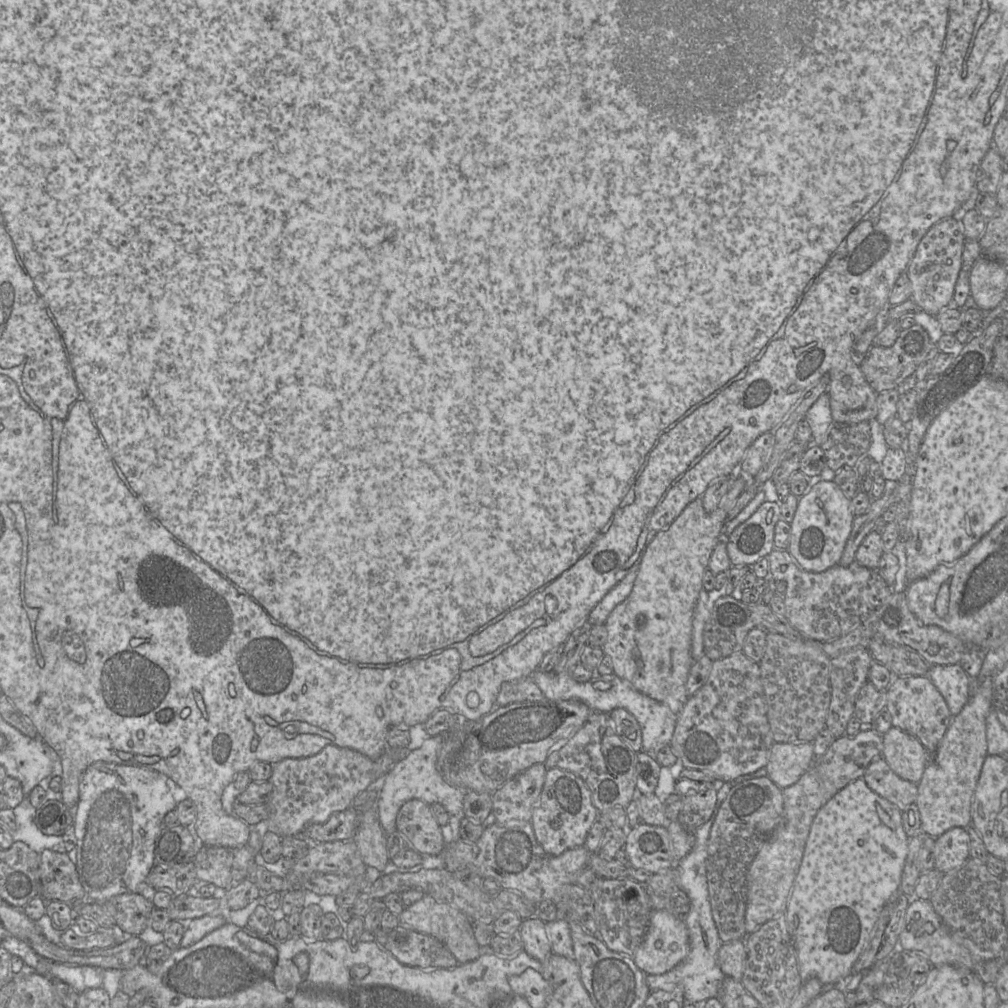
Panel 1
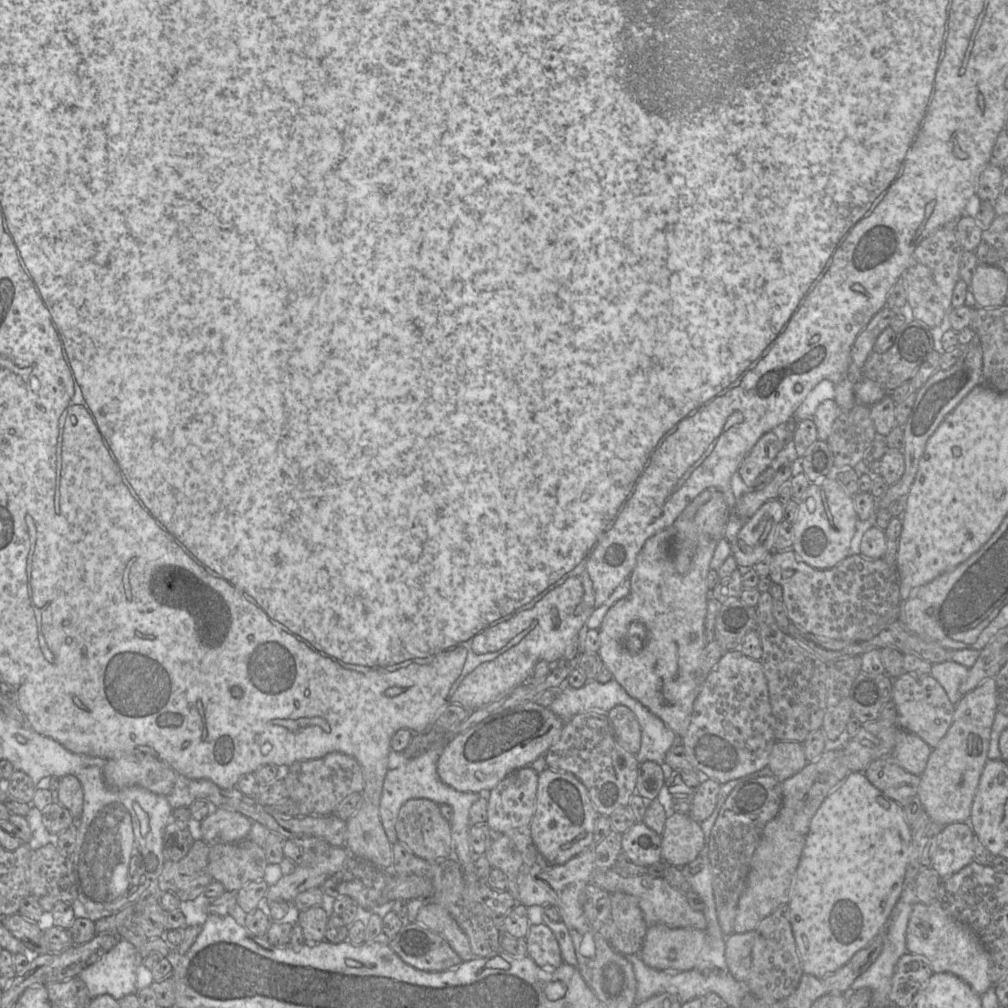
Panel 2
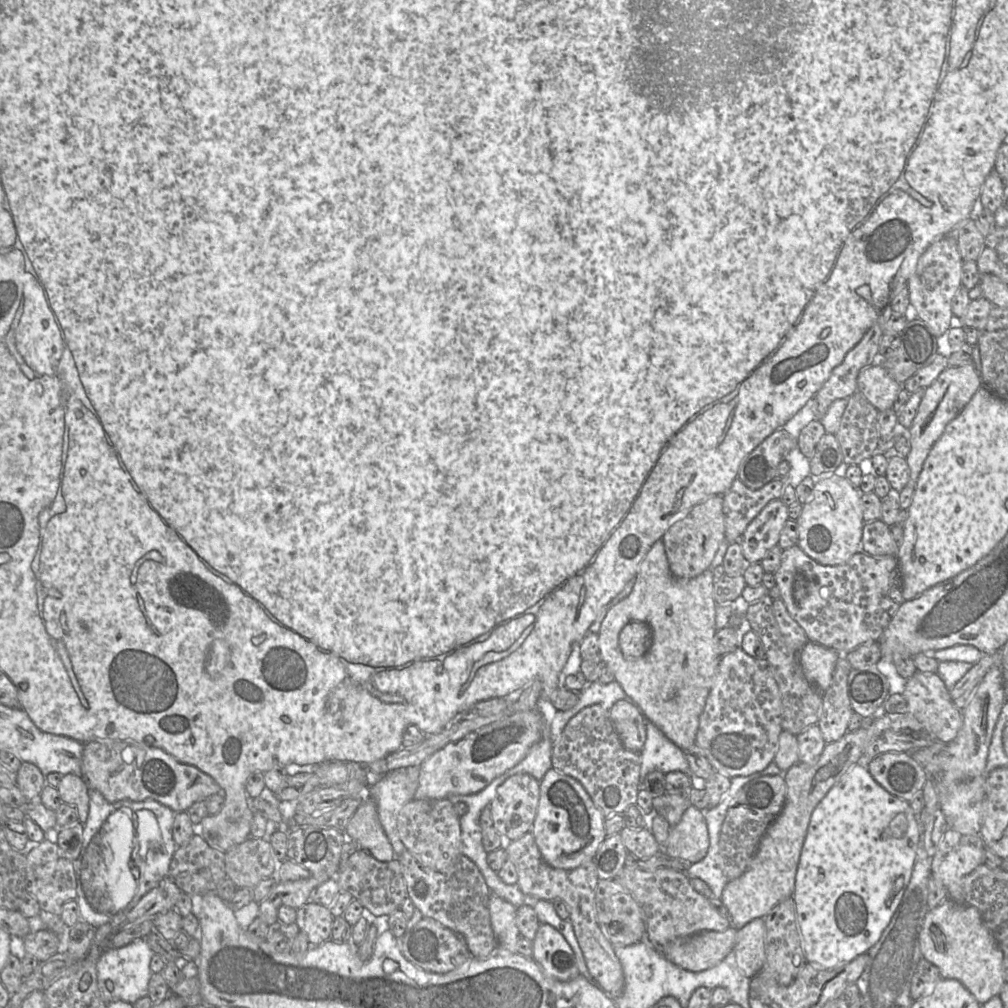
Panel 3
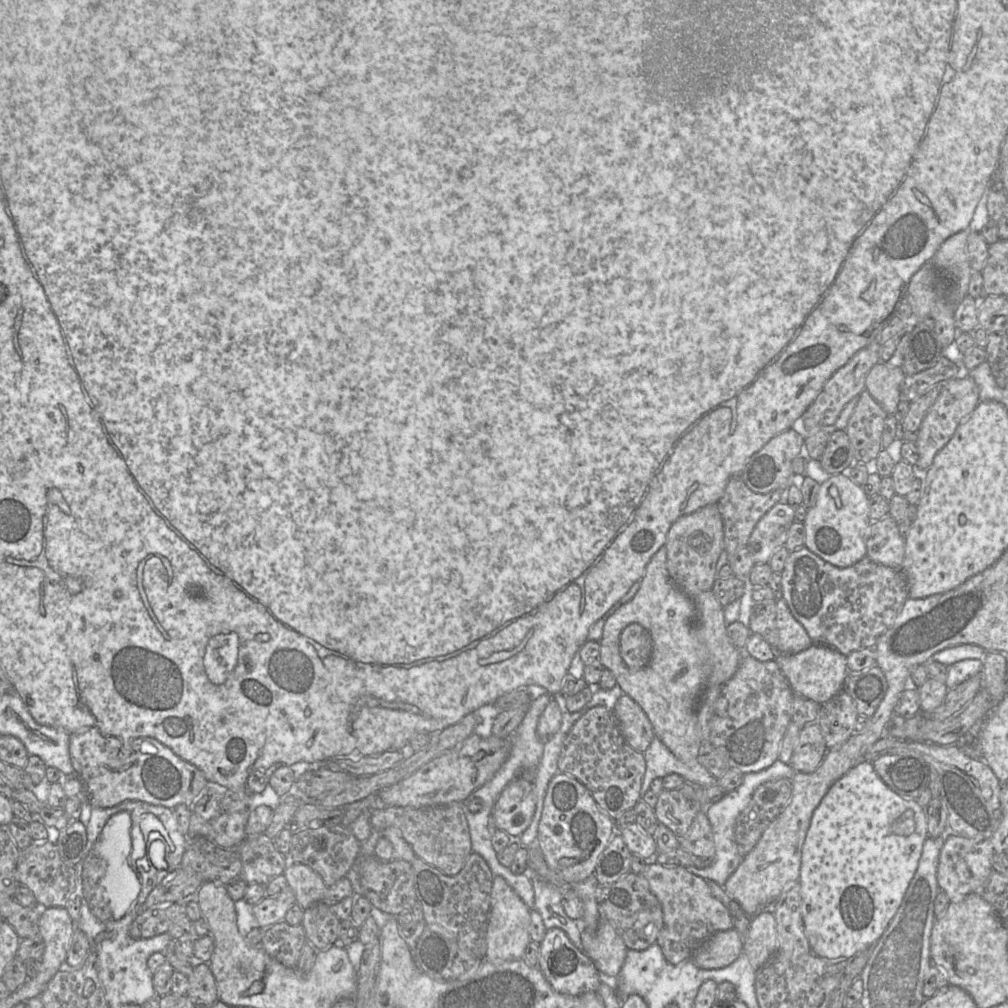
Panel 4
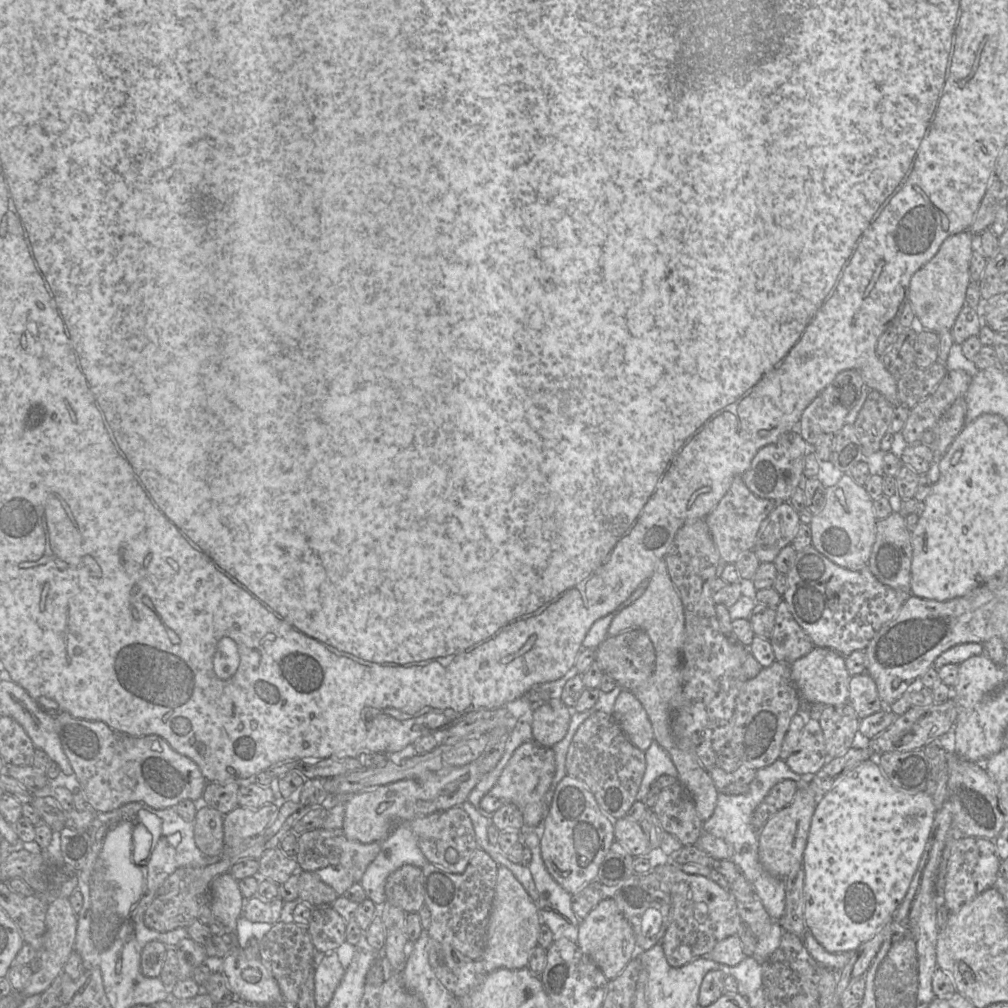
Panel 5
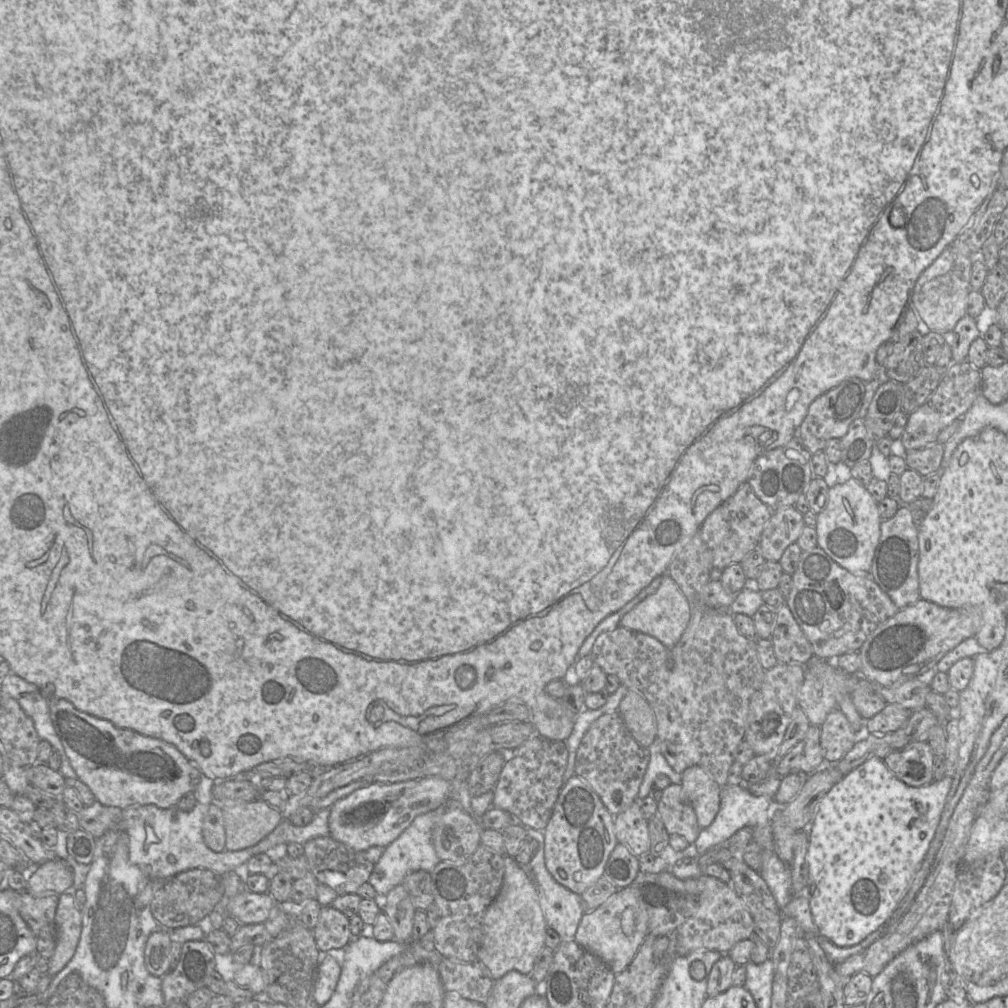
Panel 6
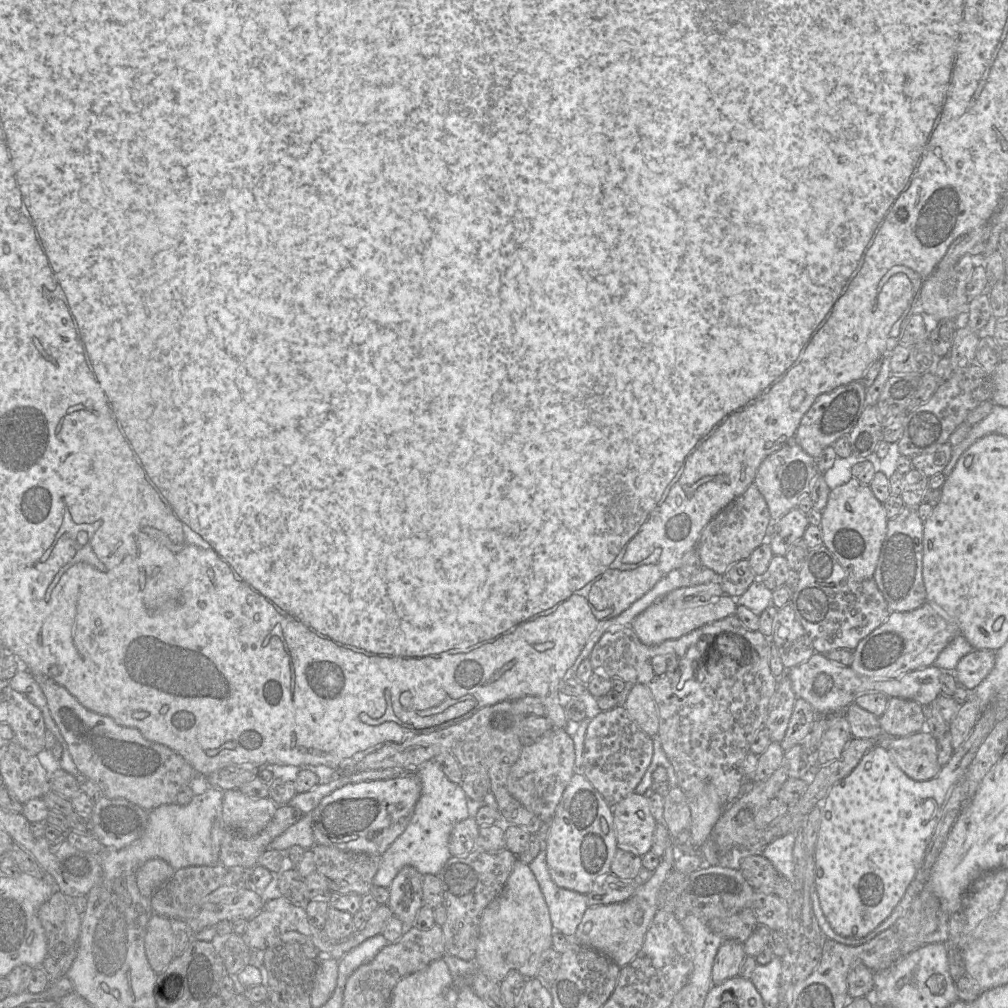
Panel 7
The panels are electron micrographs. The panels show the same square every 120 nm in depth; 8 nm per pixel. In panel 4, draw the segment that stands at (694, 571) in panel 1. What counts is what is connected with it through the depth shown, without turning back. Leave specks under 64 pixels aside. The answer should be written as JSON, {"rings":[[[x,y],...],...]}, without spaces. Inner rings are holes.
{"rings":[[[662,546],[650,559],[641,578],[641,585],[635,596],[608,617],[600,639],[599,659],[605,669],[610,670],[623,692],[643,709],[657,736],[665,746],[687,766],[699,763],[697,760],[702,740],[698,734],[697,707],[699,698],[708,685],[725,685],[739,667],[743,652],[738,650],[727,635],[724,607],[716,599],[713,590],[701,592],[693,599],[687,596],[671,580],[667,570],[666,547]],[[697,620],[697,625],[692,624]],[[632,623],[643,626],[653,641],[653,652],[649,663],[642,669],[631,670],[623,662],[620,651],[620,634]]]}

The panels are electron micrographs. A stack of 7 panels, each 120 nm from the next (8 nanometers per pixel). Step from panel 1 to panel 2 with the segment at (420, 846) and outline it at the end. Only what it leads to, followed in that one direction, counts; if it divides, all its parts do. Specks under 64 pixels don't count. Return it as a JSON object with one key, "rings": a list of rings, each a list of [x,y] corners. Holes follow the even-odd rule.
{"rings":[[[415,798],[405,802],[397,817],[396,832],[398,841],[420,858],[437,860],[447,859],[450,855],[451,823],[442,816],[440,805],[429,799]]]}

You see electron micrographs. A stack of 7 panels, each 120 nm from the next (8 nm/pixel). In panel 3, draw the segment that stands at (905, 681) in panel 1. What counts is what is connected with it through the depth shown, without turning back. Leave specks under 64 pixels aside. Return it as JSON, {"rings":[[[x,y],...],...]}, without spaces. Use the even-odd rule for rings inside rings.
{"rings":[[[916,672],[907,679],[903,692],[910,714],[912,714],[925,729],[936,739],[949,743],[955,739],[963,724],[962,710],[958,709],[937,673]]]}

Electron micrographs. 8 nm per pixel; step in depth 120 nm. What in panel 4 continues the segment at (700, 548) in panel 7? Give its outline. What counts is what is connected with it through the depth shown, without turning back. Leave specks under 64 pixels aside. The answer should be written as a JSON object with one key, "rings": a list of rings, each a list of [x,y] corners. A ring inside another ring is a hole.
{"rings":[[[733,476],[718,501],[718,508],[724,526],[724,550],[732,555],[739,548],[747,546],[750,535],[758,521],[778,502],[785,499],[786,490],[774,490],[760,494],[753,492],[741,476]]]}

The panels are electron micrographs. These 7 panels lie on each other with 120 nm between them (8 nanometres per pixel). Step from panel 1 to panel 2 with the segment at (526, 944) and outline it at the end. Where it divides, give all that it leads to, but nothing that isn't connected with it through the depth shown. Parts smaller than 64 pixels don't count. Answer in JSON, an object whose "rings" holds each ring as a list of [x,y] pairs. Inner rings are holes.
{"rings":[[[530,924],[525,940],[527,955],[542,969],[556,969],[562,964],[558,941],[546,924]]]}

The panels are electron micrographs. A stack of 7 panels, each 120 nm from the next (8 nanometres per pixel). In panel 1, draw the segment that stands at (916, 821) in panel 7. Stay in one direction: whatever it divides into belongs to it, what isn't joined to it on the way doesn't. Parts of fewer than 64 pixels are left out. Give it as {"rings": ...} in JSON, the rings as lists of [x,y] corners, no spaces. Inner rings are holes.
{"rings":[[[863,777],[855,779],[839,790],[817,812],[810,828],[802,862],[795,878],[785,911],[788,931],[796,950],[799,974],[803,982],[815,977],[826,987],[835,986],[841,985],[853,974],[853,965],[872,937],[883,907],[891,900],[897,891],[901,891],[901,876],[908,853],[909,842],[909,837],[906,835],[903,828],[901,813],[902,811],[897,808],[897,806],[871,790]]]}

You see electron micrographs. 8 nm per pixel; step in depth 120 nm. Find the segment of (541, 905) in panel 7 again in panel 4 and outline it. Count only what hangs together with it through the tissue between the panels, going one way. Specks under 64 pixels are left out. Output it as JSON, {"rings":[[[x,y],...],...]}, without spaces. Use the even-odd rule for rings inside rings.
{"rings":[[[494,876],[491,891],[491,906],[486,932],[487,953],[490,961],[522,959],[528,943],[530,909],[501,876]]]}

